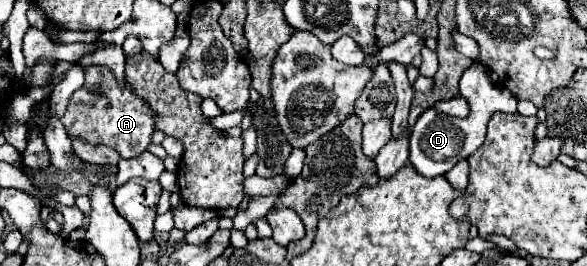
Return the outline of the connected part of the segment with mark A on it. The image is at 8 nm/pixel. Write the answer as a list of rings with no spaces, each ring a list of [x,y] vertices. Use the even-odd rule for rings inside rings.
[[[90,65],[86,67],[86,83],[82,89],[78,89],[70,103],[68,111],[62,117],[62,123],[72,137],[82,137],[90,143],[108,145],[112,149],[118,149],[122,159],[132,159],[146,151],[146,147],[152,141],[154,133],[154,111],[132,93],[132,89],[124,83],[118,85],[116,77],[108,67],[102,65]],[[90,85],[100,85],[102,95],[94,95],[88,91]]]

